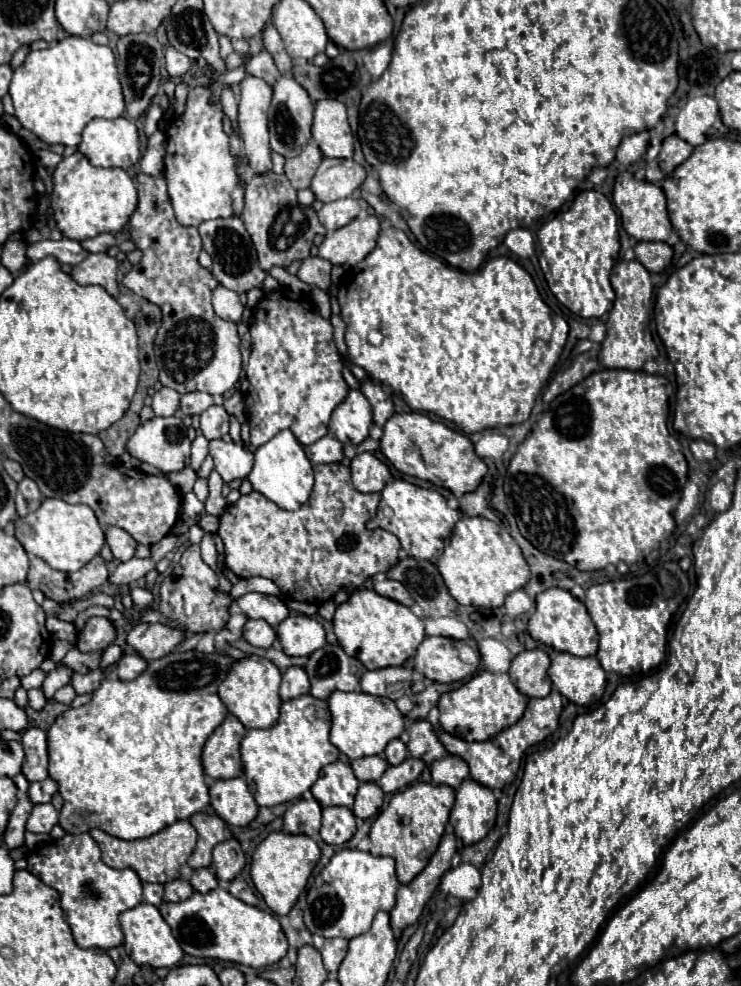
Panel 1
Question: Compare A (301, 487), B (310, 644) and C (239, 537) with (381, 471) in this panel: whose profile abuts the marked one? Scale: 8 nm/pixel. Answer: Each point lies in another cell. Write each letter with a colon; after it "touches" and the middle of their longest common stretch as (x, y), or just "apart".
A: apart
B: apart
C: touches (355, 486)

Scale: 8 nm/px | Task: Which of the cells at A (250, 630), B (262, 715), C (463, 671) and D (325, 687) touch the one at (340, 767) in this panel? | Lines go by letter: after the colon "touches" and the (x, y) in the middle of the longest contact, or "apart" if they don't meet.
A: apart
B: apart
C: apart
D: apart

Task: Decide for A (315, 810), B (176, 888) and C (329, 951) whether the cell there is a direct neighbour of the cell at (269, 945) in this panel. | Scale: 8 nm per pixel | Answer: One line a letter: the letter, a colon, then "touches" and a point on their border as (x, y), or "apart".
A: apart
B: touches (179, 900)
C: apart

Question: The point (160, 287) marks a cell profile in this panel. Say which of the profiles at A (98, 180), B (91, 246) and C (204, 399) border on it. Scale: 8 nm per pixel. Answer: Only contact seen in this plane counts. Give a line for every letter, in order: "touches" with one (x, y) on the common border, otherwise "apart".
A: touches (137, 200)
B: apart
C: touches (200, 391)

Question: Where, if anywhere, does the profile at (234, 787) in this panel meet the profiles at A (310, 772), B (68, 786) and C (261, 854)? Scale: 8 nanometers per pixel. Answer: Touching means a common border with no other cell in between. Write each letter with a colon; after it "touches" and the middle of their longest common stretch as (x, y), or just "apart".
A: touches (249, 790)
B: touches (208, 794)
C: apart

